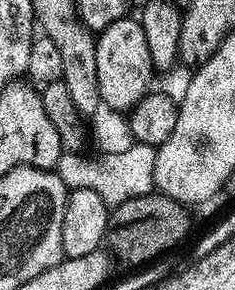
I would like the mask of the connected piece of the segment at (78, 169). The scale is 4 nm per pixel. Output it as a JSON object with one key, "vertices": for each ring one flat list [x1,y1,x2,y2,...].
{"vertices":[[133,144,122,154,107,154,100,158,101,166,92,165,85,155,68,151,62,152,55,170,61,182,69,189,90,189,99,191,111,207,123,204,127,199,142,197,154,192,153,168,155,167,156,148,152,145]]}

